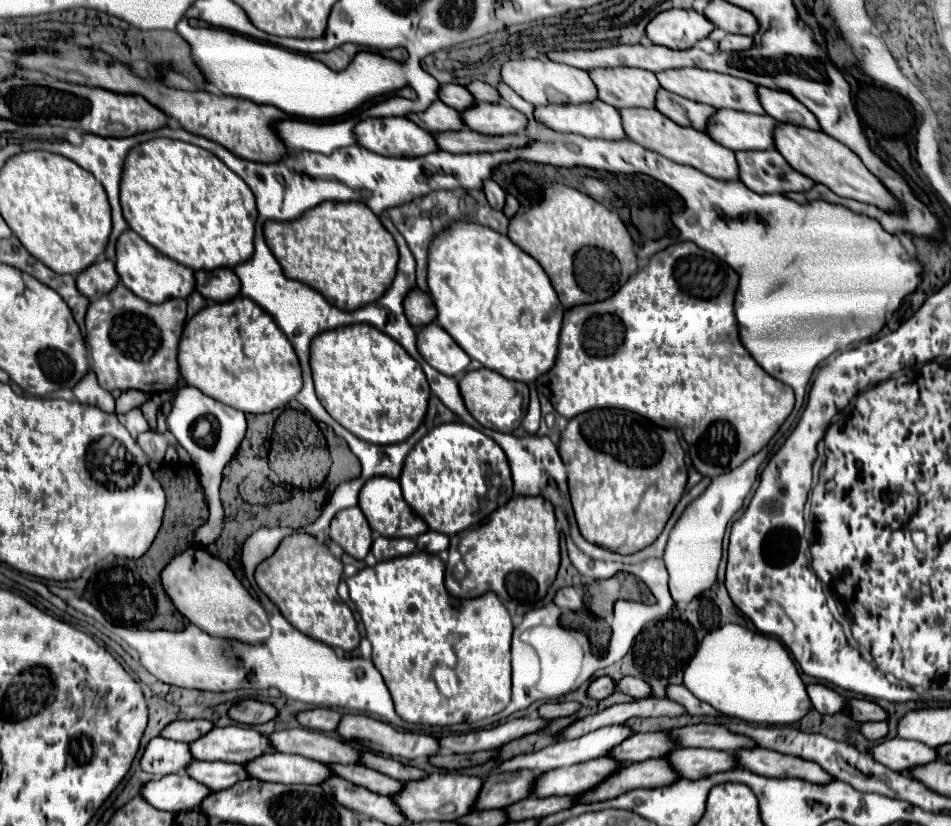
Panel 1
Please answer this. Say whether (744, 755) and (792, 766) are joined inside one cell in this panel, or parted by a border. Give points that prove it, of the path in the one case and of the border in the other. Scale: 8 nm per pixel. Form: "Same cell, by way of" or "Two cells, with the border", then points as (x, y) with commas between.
Same cell, by way of (758, 766)

